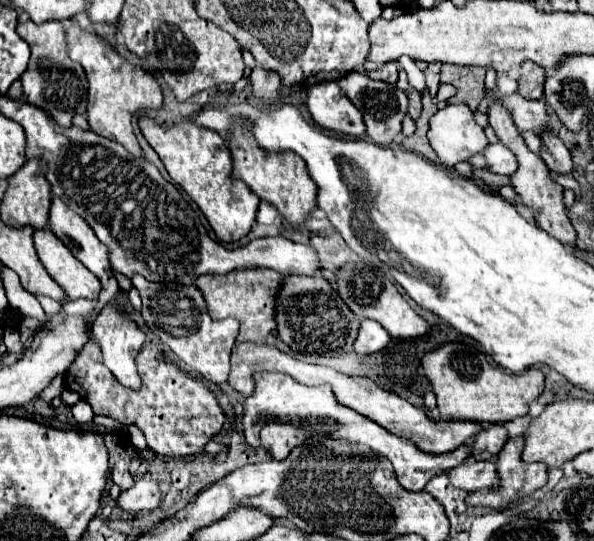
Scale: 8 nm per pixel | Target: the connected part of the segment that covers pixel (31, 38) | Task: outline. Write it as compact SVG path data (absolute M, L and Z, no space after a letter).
M27 21L17 27L17 33L31 47L29 67L21 75L25 101L47 111L61 127L69 127L73 115L75 113L83 115L87 109L87 79L83 67L69 59L65 27L61 25L61 21L47 21L43 25Z

